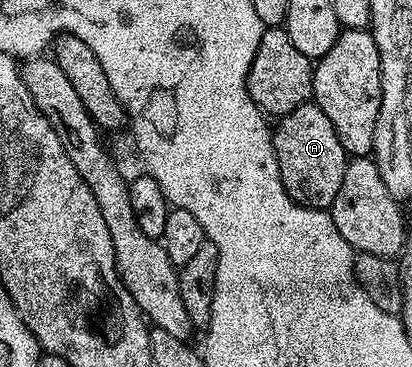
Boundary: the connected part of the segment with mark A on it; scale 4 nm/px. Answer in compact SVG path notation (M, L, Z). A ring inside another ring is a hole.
M309 102L279 117L272 128L272 145L284 188L293 202L303 208L331 209L350 157L342 142L338 142L338 134L334 134L330 118L322 114L320 107L315 102Z

